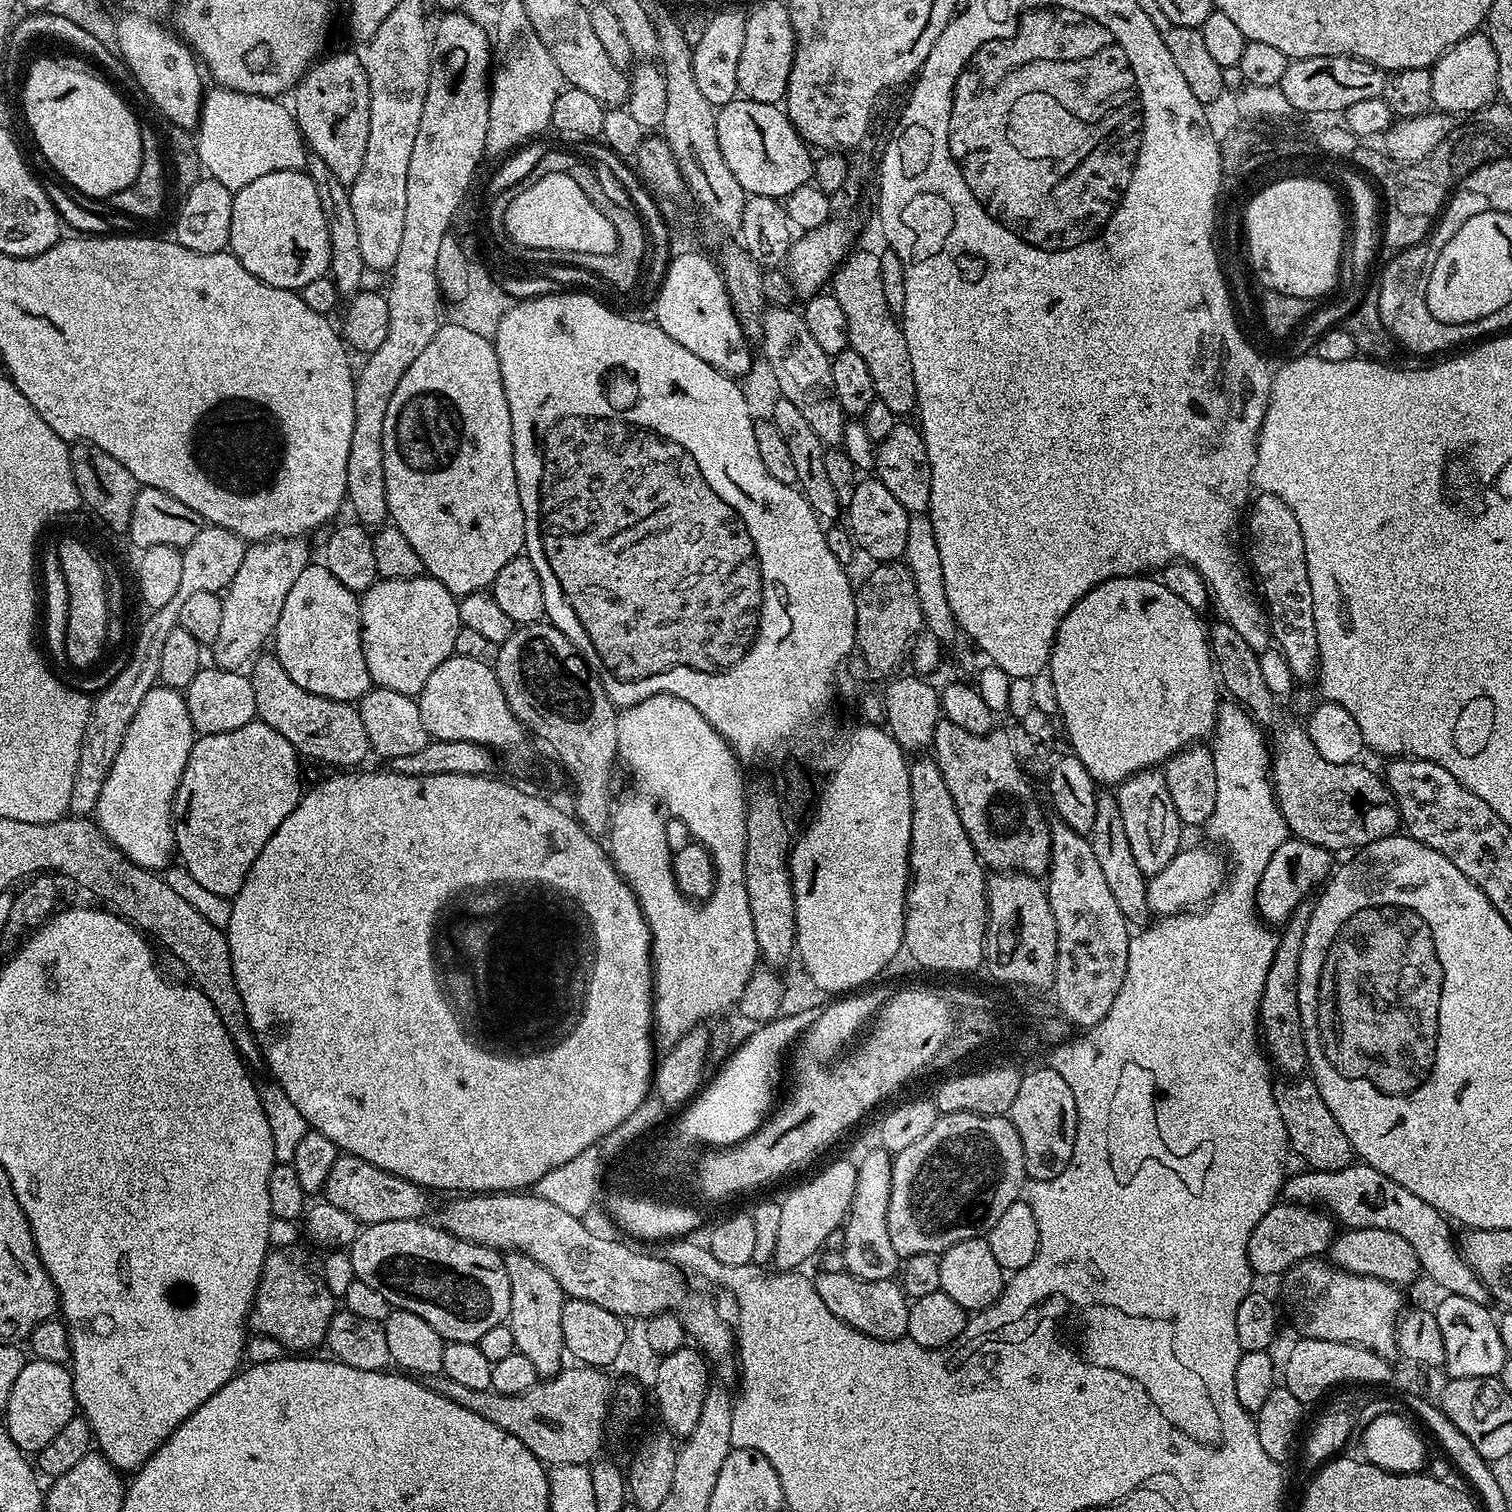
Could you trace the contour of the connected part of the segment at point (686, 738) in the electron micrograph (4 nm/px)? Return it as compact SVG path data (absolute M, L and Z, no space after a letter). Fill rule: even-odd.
M665 692L654 694L628 708L620 708L616 725L616 750L619 759L624 759L625 766L632 771L634 788L621 804L619 801L615 805L612 813L610 855L624 882L631 886L632 895L638 898L652 935L650 992L654 999L650 1004L650 1012L654 1017L654 1032L659 1043L661 1040L664 1046L671 1046L692 1028L701 1027L713 1018L723 1017L727 1008L735 1009L761 959L758 938L754 938L754 922L750 919L750 898L746 898L744 877L748 813L746 780L740 777L742 765L722 734L714 730L714 726L710 726L710 722L706 722L706 718L702 718L702 714L698 714L698 710L682 698ZM668 819L676 820L672 822L684 828L692 838L700 836L716 854L720 870L718 890L704 904L690 904L680 900L672 886L668 872L672 828Z

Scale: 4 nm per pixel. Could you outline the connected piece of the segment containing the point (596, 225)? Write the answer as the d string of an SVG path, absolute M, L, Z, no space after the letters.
M567 172L548 174L518 194L506 212L505 230L509 241L520 244L521 249L545 247L578 254L610 255L616 248L615 228L610 219L590 202Z

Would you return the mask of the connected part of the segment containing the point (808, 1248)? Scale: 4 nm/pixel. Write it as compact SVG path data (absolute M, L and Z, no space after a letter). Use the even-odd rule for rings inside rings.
M836 1160L824 1168L813 1180L800 1184L785 1200L779 1201L782 1219L778 1226L778 1242L774 1246L771 1263L779 1271L799 1269L808 1259L824 1248L826 1238L845 1223L857 1184L857 1165L848 1160Z

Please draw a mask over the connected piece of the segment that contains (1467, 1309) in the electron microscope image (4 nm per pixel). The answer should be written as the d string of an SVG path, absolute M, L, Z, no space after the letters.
M1461 1296L1443 1297L1444 1301L1434 1308L1438 1327L1442 1329L1442 1342L1446 1342L1445 1373L1453 1380L1458 1378L1482 1378L1499 1376L1505 1362L1502 1334L1498 1334L1498 1320L1491 1316L1485 1305L1470 1302Z

